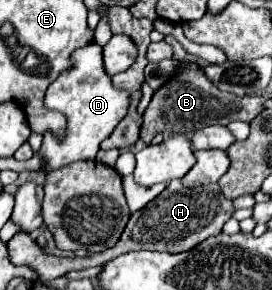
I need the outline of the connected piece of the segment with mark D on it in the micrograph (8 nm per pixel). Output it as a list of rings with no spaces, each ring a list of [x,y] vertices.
[[[94,43],[86,49],[74,51],[72,61],[72,69],[60,73],[60,77],[46,91],[46,107],[56,109],[68,117],[68,135],[64,141],[58,141],[52,133],[44,135],[40,157],[46,163],[46,171],[82,159],[96,159],[98,145],[112,135],[114,127],[126,117],[130,105],[130,93],[112,85],[112,77],[104,69],[100,45]]]

